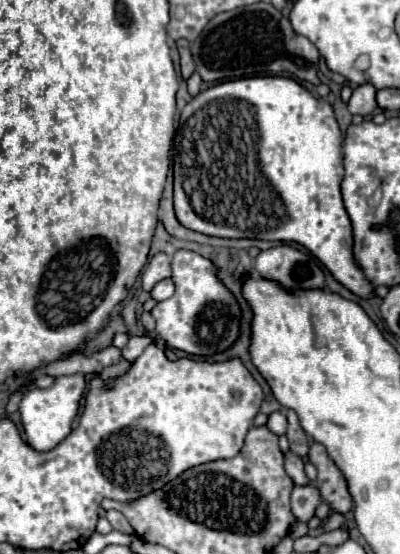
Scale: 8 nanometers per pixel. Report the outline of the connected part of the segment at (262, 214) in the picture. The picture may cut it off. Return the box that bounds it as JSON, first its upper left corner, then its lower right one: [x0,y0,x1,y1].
[172,76,374,300]

